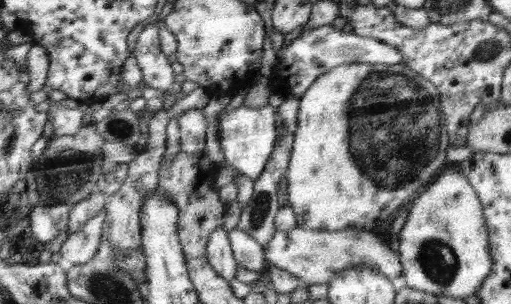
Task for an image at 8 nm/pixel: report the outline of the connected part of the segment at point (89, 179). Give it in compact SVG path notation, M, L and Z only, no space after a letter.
M88 121L74 135L55 136L48 139L43 153L35 159L34 174L36 191L39 195L40 206L51 206L59 203L73 205L81 202L90 195L100 181L102 167L102 145L105 143L97 127Z

